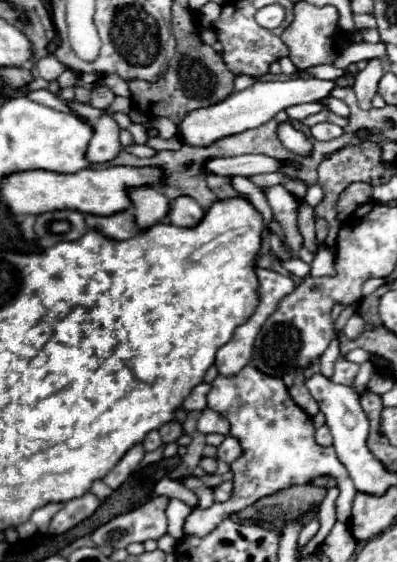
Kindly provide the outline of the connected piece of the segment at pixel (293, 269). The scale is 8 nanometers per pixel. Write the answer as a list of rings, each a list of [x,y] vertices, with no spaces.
[[[290,258],[287,261],[280,261],[280,264],[292,275],[298,276],[300,278],[306,278],[310,275],[311,267],[310,264],[298,258]]]

